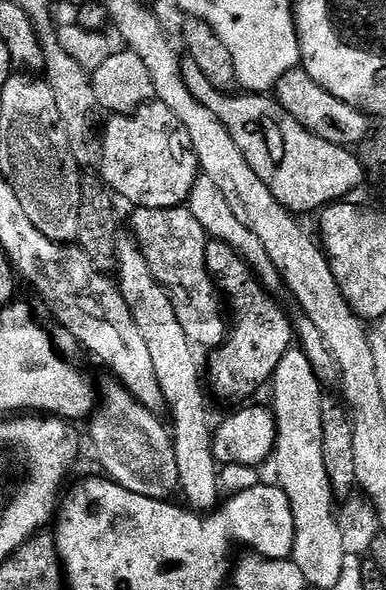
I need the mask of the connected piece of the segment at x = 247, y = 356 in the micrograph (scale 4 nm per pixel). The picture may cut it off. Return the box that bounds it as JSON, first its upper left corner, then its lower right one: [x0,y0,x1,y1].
[205,239,293,401]

